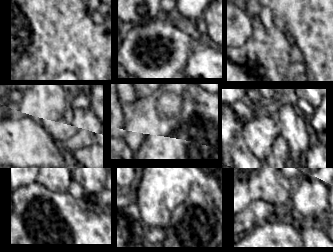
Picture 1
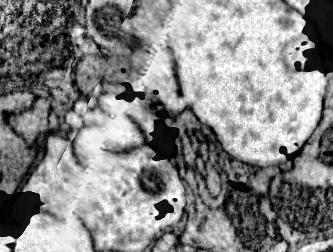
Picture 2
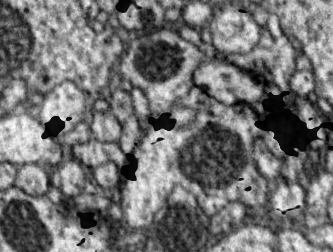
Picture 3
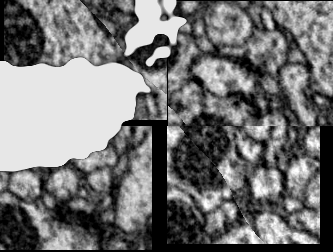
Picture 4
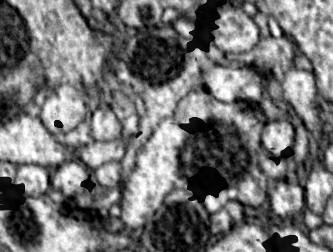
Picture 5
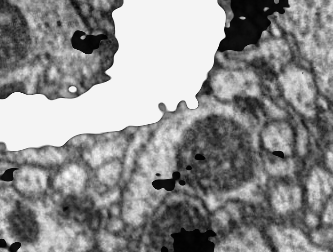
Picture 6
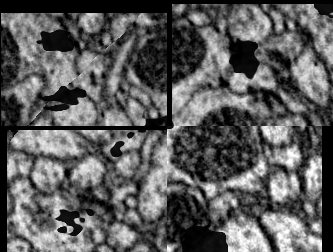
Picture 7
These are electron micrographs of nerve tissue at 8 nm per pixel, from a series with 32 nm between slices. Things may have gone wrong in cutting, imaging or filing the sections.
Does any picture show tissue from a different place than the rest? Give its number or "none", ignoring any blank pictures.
2

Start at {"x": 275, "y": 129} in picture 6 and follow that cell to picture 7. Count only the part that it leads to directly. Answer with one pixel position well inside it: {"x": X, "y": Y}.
{"x": 277, "y": 129}

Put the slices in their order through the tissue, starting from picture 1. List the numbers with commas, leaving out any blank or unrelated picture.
1, 3, 4, 5, 6, 7

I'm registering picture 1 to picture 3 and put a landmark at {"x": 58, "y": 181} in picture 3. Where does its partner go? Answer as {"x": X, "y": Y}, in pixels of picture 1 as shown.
{"x": 80, "y": 177}

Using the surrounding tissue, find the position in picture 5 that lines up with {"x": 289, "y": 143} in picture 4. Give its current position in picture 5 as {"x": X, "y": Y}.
{"x": 310, "y": 159}

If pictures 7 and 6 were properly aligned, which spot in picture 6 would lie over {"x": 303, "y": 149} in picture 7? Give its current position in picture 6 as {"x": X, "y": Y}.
{"x": 305, "y": 160}

